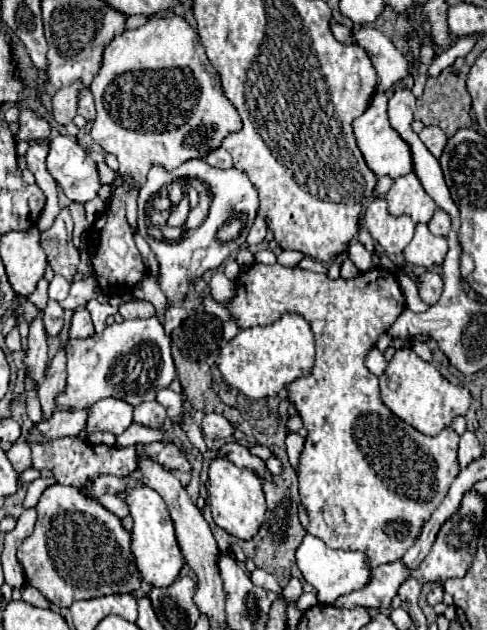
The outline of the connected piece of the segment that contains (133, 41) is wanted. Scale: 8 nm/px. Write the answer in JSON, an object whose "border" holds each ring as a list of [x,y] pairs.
{"border":[[[181,16],[151,18],[145,26],[115,36],[115,40],[103,50],[101,68],[91,82],[91,92],[97,108],[97,118],[91,126],[93,142],[105,152],[115,154],[119,160],[119,172],[133,176],[139,184],[145,182],[153,164],[175,170],[191,158],[203,158],[217,148],[229,132],[241,128],[237,110],[223,96],[219,78],[205,56],[199,34]]]}

